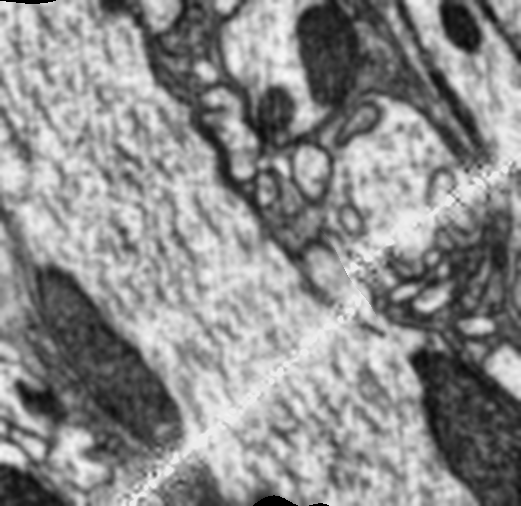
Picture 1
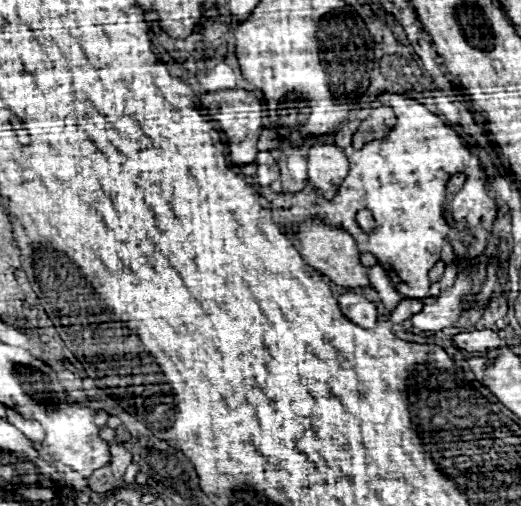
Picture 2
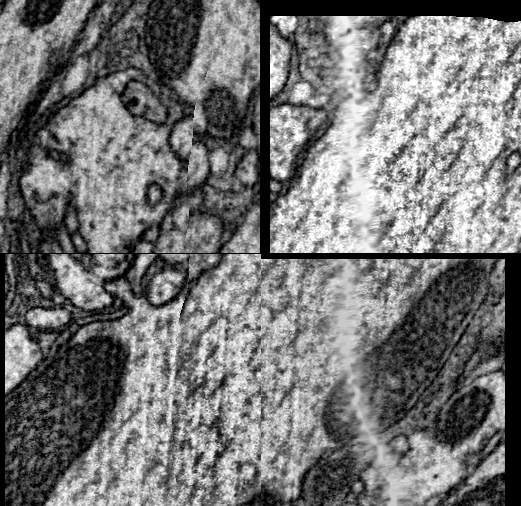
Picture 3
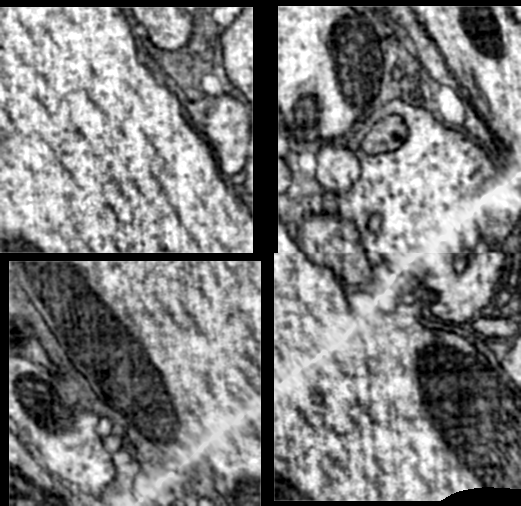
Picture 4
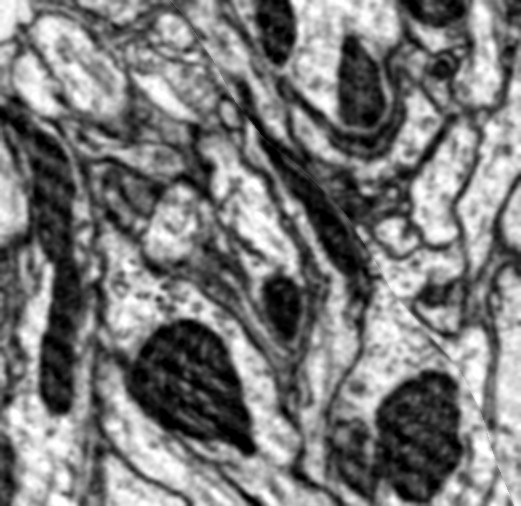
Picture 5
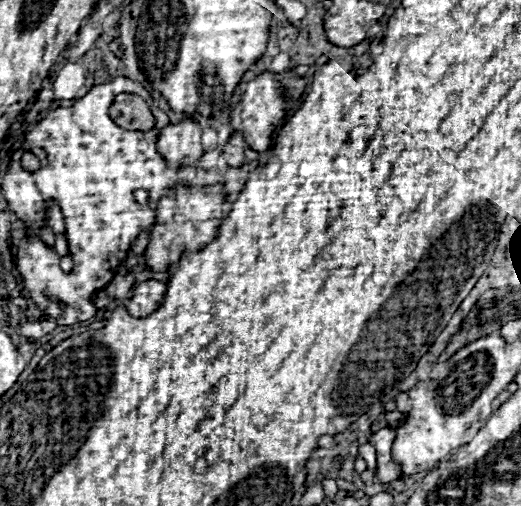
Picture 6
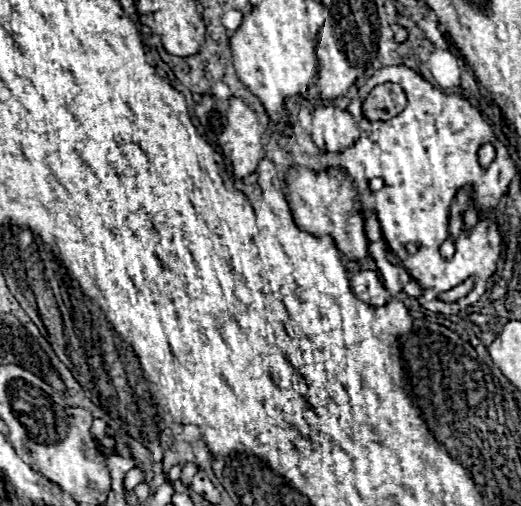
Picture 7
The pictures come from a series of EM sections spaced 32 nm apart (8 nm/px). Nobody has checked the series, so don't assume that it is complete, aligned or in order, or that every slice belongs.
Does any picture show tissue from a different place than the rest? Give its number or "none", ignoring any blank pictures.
5

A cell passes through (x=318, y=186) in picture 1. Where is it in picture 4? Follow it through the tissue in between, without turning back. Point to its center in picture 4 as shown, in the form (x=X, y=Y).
(x=337, y=169)

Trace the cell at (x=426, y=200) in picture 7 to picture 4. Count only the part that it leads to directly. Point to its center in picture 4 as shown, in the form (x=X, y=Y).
(x=426, y=191)

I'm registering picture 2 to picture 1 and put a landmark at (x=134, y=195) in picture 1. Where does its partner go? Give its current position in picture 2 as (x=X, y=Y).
(x=133, y=179)

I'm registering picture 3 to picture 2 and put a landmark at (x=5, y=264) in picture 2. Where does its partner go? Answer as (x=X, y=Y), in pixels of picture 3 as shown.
(x=499, y=292)

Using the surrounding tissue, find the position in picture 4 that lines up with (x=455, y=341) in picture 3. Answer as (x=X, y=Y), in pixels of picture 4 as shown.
(x=51, y=326)

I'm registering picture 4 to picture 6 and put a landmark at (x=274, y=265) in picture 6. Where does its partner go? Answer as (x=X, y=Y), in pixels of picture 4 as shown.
(x=235, y=287)

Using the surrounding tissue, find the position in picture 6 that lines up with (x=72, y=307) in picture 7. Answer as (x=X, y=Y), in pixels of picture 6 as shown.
(x=428, y=279)

